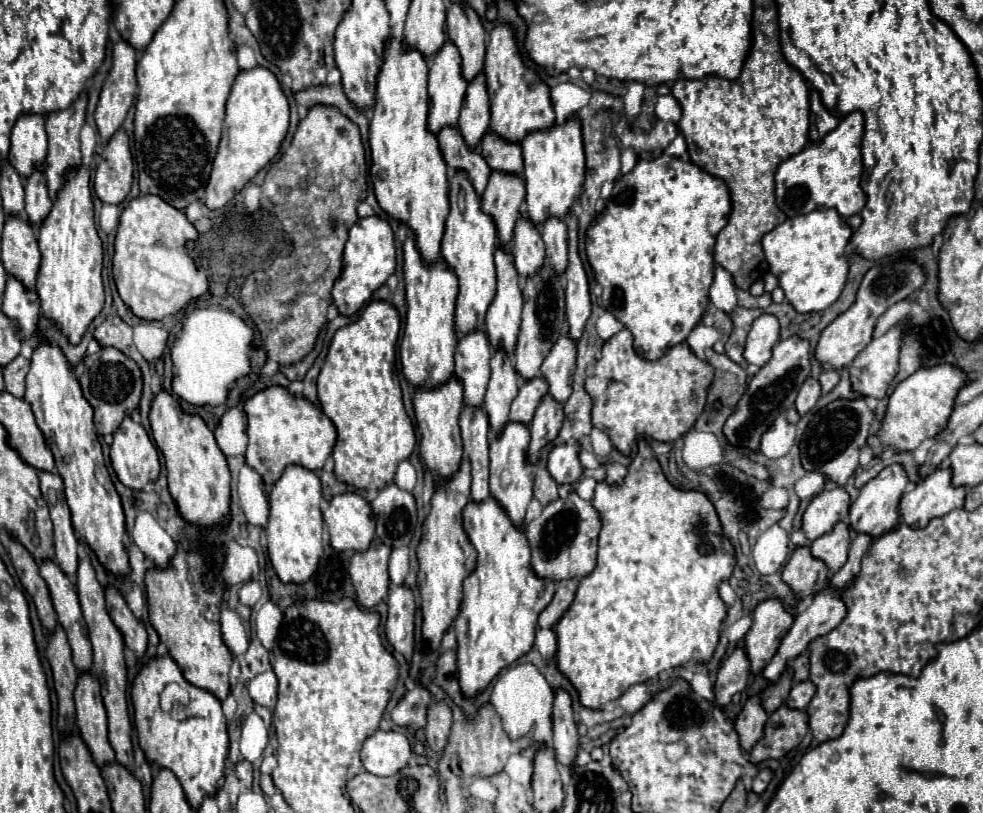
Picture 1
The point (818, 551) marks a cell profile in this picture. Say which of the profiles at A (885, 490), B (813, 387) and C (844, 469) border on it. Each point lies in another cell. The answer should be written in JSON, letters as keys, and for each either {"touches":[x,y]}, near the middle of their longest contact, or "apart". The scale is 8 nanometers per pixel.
{"A":{"touches":[849,527]},"B":"apart","C":"apart"}

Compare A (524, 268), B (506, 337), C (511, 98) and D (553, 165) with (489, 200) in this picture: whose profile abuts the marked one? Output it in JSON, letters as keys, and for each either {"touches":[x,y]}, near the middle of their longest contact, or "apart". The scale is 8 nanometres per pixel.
{"A":{"touches":[513,232]},"B":{"touches":[504,250]},"C":"apart","D":{"touches":[525,193]}}

